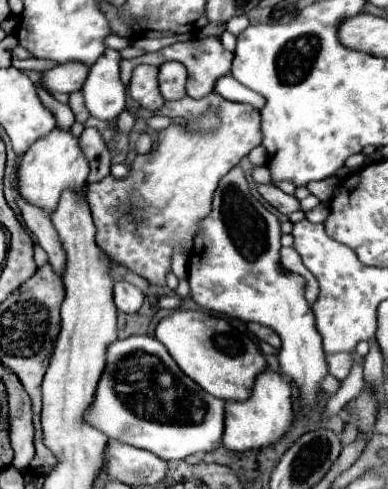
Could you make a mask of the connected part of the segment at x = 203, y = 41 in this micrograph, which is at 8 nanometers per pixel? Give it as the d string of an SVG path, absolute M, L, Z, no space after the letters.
M209 36L209 38L189 38L189 40L183 40L183 42L175 42L171 46L165 46L161 48L159 52L147 52L143 56L137 56L137 58L131 58L131 60L121 60L121 82L127 86L129 80L131 80L131 72L137 64L153 64L153 66L159 66L159 64L165 64L167 60L177 60L181 62L187 72L189 72L189 78L187 78L187 94L191 98L203 98L207 94L211 94L215 90L215 82L219 78L223 78L225 74L231 72L231 62L233 62L233 54L229 50L223 48L221 40L215 38L215 36Z

